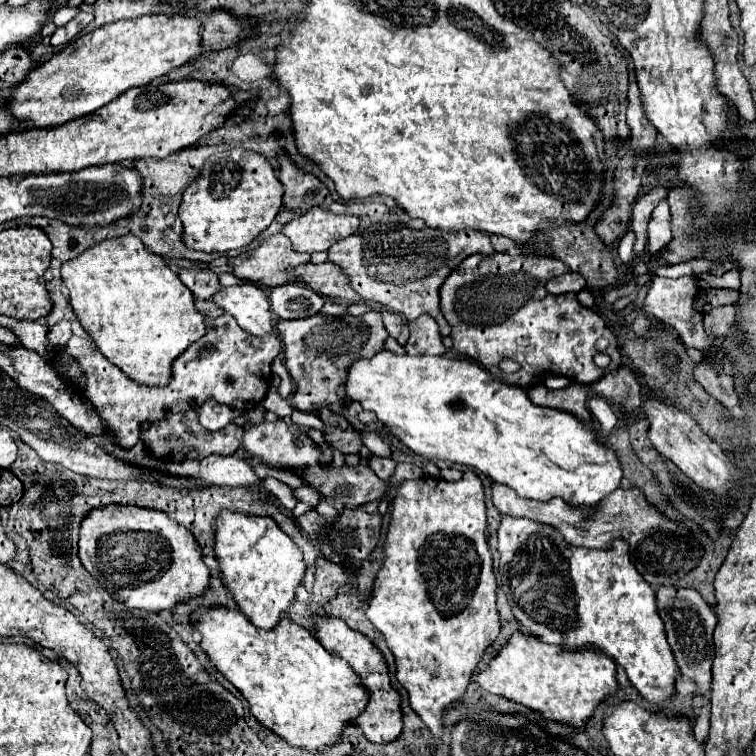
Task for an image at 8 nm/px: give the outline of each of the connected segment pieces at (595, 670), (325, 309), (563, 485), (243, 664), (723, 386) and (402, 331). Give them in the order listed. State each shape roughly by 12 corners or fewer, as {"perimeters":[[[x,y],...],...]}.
{"perimeters":[[[517,631],[477,683],[581,727],[613,659]],[[327,299],[321,315],[347,315],[347,305]],[[383,349],[345,393],[415,455],[593,507],[621,467],[479,363]],[[199,607],[201,649],[293,747],[367,705],[347,661],[281,619]],[[709,363],[695,379],[723,407],[741,407],[731,371],[717,373]],[[381,309],[389,335],[403,345],[409,335],[409,327],[399,313]]]}

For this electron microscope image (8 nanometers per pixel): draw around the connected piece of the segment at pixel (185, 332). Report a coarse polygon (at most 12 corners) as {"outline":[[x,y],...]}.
{"outline":[[135,235],[65,261],[69,303],[139,385],[205,335],[167,261]]}

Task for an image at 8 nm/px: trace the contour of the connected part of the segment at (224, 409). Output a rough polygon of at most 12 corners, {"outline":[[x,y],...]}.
{"outline":[[207,399],[197,407],[199,423],[217,431],[229,425],[239,411]]}

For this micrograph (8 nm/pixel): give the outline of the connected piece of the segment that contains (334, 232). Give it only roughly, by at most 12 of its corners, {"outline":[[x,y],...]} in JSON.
{"outline":[[307,209],[283,225],[299,253],[327,251],[359,227],[355,215]]}

